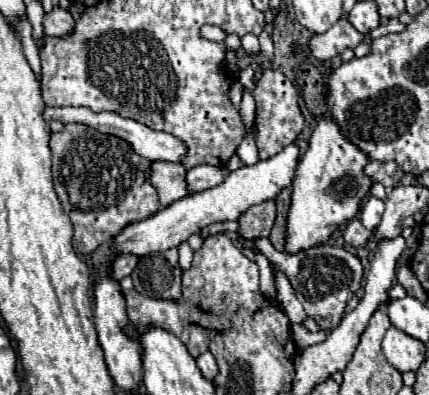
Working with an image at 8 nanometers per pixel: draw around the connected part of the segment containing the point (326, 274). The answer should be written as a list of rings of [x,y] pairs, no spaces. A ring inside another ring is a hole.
[[[258,238],[258,240],[254,240],[254,244],[280,272],[284,272],[288,276],[288,280],[296,292],[296,298],[304,306],[304,312],[310,318],[314,318],[322,330],[334,330],[340,326],[340,322],[344,318],[344,308],[346,308],[348,300],[360,288],[362,272],[364,272],[360,260],[352,252],[348,252],[344,248],[334,248],[334,246],[322,244],[322,246],[308,248],[308,250],[296,252],[296,254],[286,254],[286,252],[276,252],[268,238]]]

